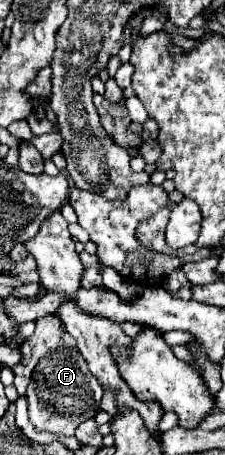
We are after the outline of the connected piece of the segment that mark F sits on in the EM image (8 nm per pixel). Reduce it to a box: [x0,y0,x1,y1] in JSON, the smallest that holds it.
[27,347,103,437]

